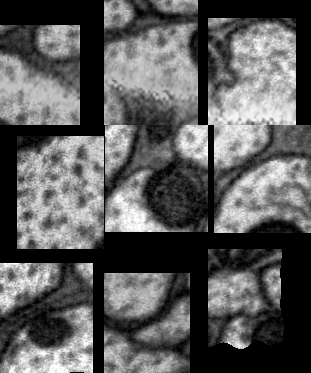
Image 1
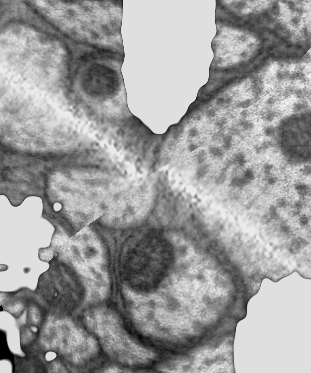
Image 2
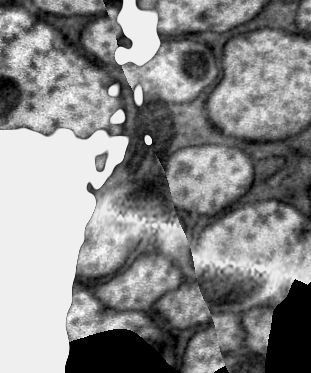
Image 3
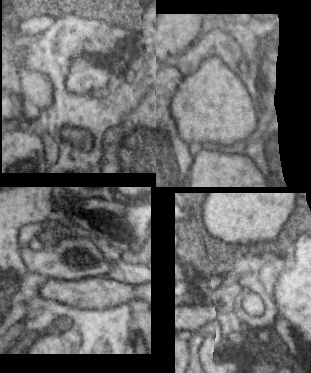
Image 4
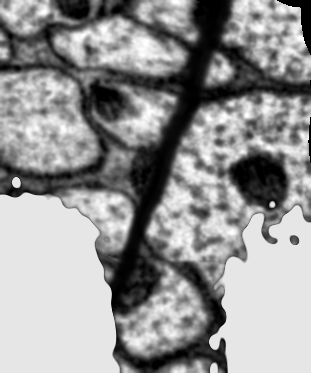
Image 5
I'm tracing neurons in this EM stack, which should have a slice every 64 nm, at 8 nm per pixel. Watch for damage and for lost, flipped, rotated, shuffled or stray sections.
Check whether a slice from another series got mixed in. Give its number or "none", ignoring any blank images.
4

